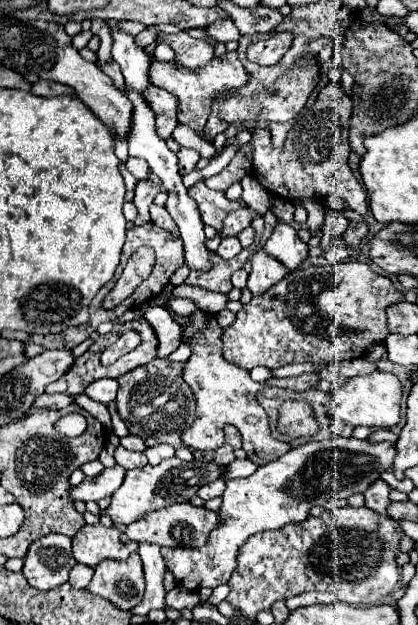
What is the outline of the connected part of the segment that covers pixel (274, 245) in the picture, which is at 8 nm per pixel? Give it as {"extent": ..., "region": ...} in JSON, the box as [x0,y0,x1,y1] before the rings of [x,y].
{"extent":[265,223,309,271],"region":[[[279,223],[273,231],[273,235],[267,239],[265,253],[273,255],[277,261],[281,261],[289,271],[299,269],[299,265],[309,257],[309,247],[297,237],[297,229],[289,223]]]}

